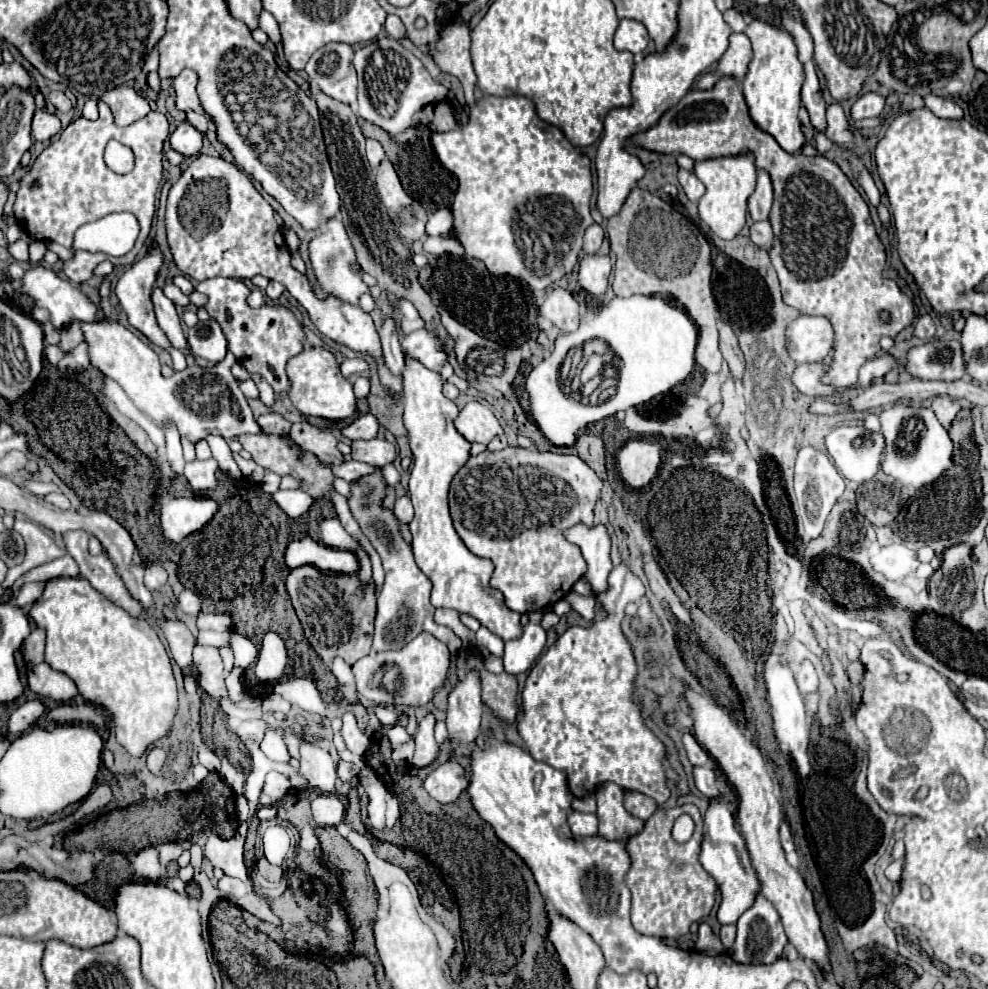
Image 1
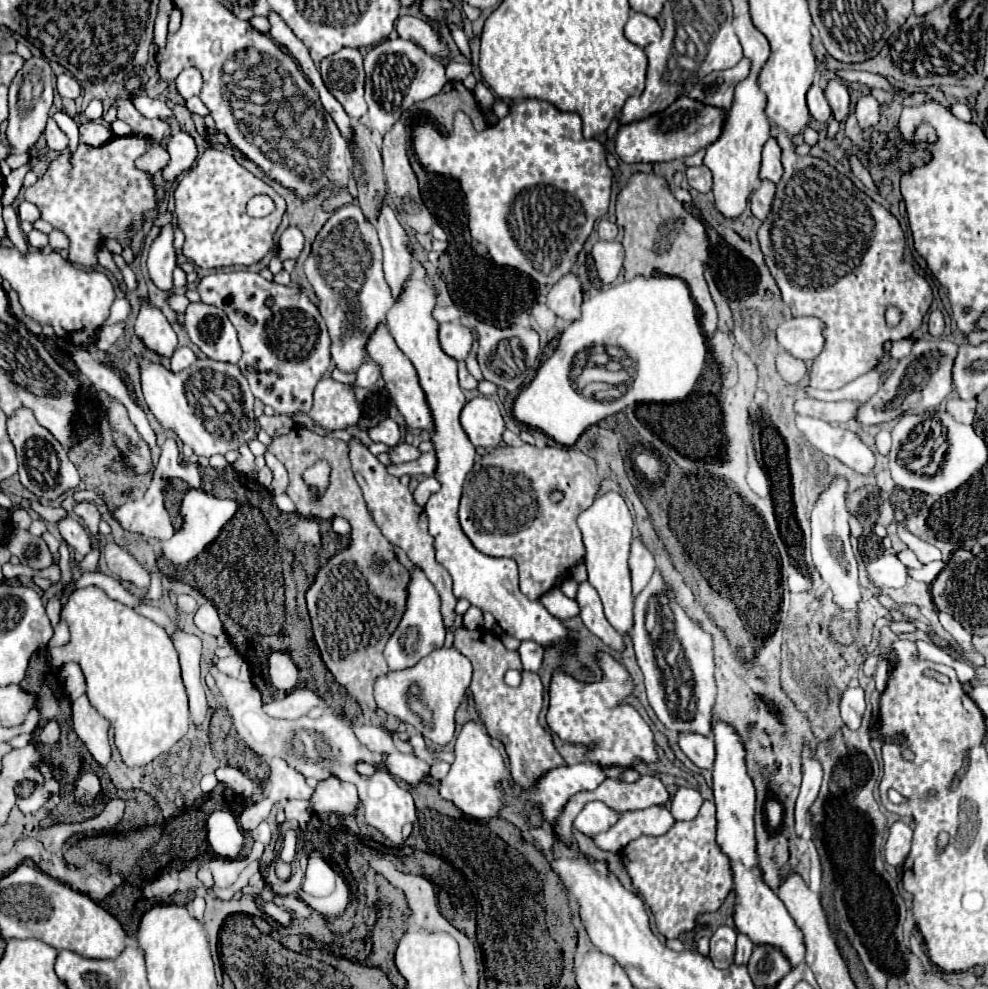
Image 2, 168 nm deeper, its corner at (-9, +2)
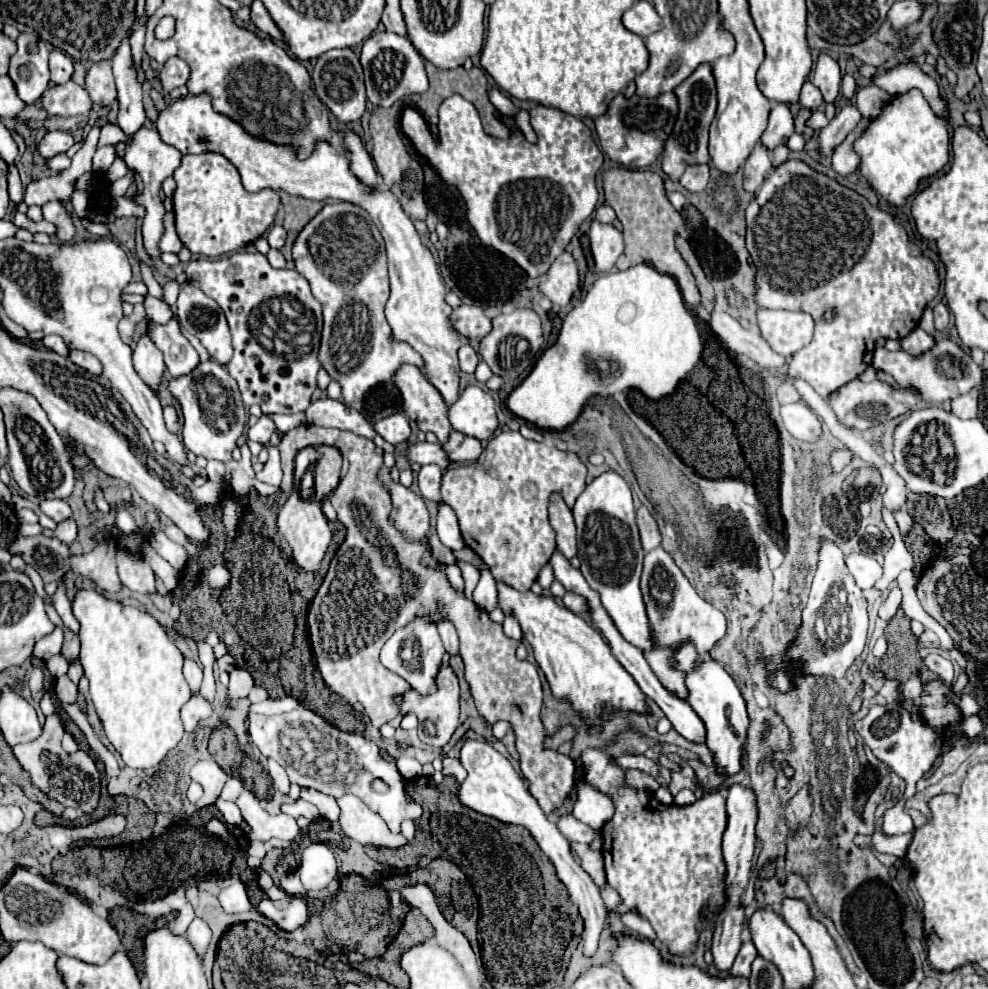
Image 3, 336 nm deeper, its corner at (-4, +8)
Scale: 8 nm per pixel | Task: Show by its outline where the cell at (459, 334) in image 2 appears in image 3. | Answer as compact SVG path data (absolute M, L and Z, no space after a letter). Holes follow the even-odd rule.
M461 305L453 309L449 319L453 329L473 345L477 345L477 341L485 337L491 329L491 319L485 317L485 313L473 305Z

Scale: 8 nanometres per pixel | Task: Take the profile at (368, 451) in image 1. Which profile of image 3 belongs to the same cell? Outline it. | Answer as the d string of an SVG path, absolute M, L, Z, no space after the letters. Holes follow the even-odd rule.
M413 443L407 447L405 451L407 461L411 463L419 463L419 465L429 465L429 463L437 463L441 467L447 467L451 461L447 459L447 453L439 447L439 443Z

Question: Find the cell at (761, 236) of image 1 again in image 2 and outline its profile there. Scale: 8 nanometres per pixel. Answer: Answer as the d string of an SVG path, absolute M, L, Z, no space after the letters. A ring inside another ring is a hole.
M760 179L758 189L750 195L750 209L756 219L764 221L768 217L770 207L772 207L772 199L774 199L774 191L776 191L774 183L770 183L768 179Z

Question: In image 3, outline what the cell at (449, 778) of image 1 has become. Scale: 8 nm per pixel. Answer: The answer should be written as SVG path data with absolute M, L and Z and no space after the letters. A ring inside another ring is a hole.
M465 739L461 753L459 753L459 761L463 765L463 769L467 771L465 781L459 783L457 789L457 799L483 815L495 817L503 823L515 823L515 825L523 825L539 843L541 851L551 859L551 863L557 869L557 877L563 881L563 885L569 891L571 901L577 905L579 915L585 921L585 955L593 955L597 949L597 941L599 941L599 933L603 929L605 923L605 903L599 895L599 887L591 881L591 877L581 869L581 865L575 863L575 857L571 853L569 841L563 837L563 833L557 829L557 825L553 821L549 821L537 801L529 795L529 791L525 789L523 779L519 777L519 773L513 769L513 765L509 763L509 759L505 759L497 749L493 749L493 745L489 741L477 741L477 739Z

